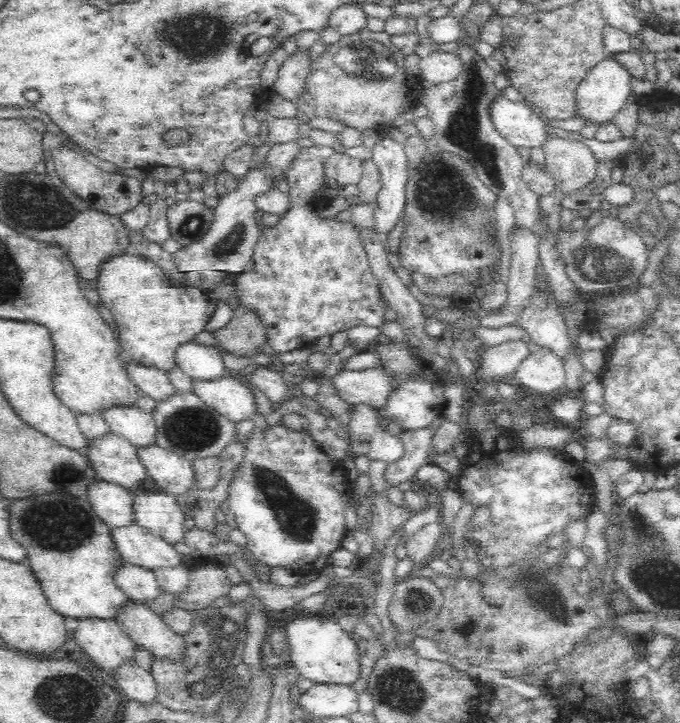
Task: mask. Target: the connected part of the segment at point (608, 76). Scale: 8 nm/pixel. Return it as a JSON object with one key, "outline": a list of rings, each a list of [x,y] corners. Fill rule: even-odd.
{"outline":[[[618,56],[606,57],[588,74],[586,80],[580,84],[578,93],[579,116],[588,122],[606,124],[620,111],[631,95],[631,82],[633,76],[618,61]]]}

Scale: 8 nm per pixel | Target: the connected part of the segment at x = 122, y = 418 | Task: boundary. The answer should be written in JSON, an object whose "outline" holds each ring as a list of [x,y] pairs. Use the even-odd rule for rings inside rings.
{"outline":[[[139,407],[116,408],[101,414],[111,432],[130,441],[137,449],[146,449],[157,443],[157,426],[153,413]]]}

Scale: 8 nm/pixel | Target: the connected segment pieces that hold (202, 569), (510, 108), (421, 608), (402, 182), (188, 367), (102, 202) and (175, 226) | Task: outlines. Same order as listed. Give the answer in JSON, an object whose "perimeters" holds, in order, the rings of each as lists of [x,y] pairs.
{"perimeters":[[[[210,562],[197,563],[196,570],[189,571],[190,588],[183,597],[175,598],[175,608],[199,613],[206,611],[211,603],[227,596],[231,583],[224,570]]],[[[501,97],[491,111],[494,127],[512,146],[530,150],[547,144],[550,135],[544,121],[528,104]]],[[[416,574],[400,579],[391,592],[388,613],[393,624],[404,631],[431,620],[445,604],[433,580]]],[[[388,137],[372,147],[371,159],[378,165],[382,183],[373,220],[375,231],[383,238],[396,228],[405,208],[408,159],[403,144]]],[[[190,342],[176,351],[175,359],[177,367],[194,381],[214,382],[226,376],[227,368],[218,348]]],[[[61,144],[58,148],[50,150],[47,156],[54,163],[55,174],[93,210],[120,218],[136,206],[146,203],[140,180],[118,171],[108,172],[100,169],[96,164],[90,163],[90,159],[85,159],[80,149],[72,150]]],[[[179,197],[177,203],[167,210],[171,236],[183,246],[198,242],[211,229],[215,216],[215,210],[204,203],[193,202],[187,197]]]]}

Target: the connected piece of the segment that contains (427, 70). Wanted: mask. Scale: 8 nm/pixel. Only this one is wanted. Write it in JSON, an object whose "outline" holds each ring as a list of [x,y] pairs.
{"outline":[[[436,51],[420,60],[418,79],[428,86],[436,87],[456,80],[462,71],[462,64],[454,54]]]}

